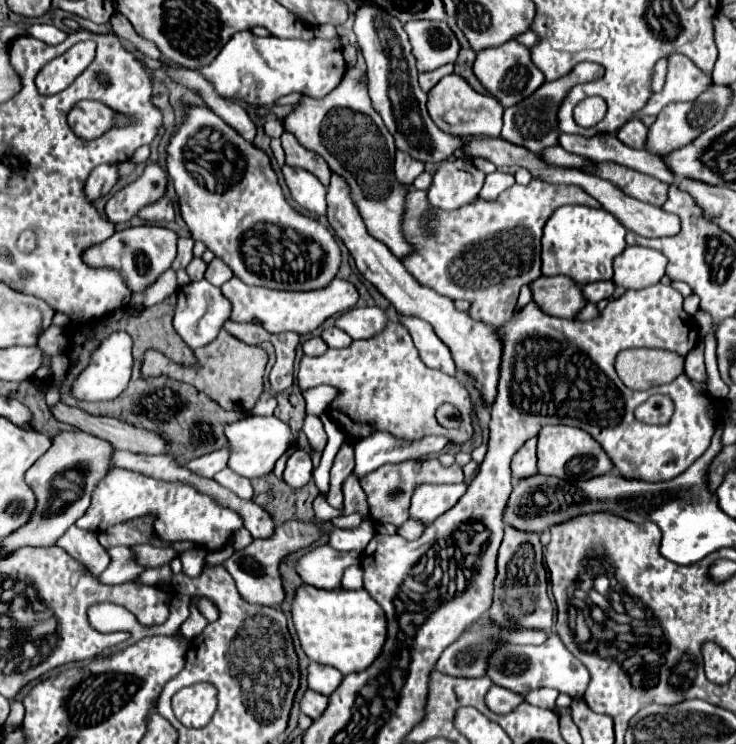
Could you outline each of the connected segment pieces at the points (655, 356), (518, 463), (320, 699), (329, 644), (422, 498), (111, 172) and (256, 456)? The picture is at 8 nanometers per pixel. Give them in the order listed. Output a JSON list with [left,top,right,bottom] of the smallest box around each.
[[616,348,684,390],[512,438,538,478],[300,690,328,720],[292,584,386,674],[410,484,468,524],[84,164,118,202],[224,416,296,478]]

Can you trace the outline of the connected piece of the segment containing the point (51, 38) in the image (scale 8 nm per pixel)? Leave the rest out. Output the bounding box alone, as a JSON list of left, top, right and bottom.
[28,24,68,45]

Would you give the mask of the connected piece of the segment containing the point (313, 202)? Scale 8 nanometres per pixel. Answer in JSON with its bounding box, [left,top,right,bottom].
[282,168,326,216]

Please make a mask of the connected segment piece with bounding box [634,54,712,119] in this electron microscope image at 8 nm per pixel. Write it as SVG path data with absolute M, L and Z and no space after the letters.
M672 54L668 58L668 74L666 84L662 92L652 94L644 108L634 115L634 118L641 119L646 114L658 114L664 106L672 102L692 102L698 98L700 92L704 92L712 84L712 78L700 72L690 58Z

